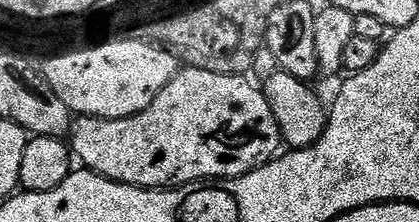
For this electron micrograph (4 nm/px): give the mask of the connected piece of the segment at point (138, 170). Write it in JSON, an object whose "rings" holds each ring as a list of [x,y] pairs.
{"rings":[[[180,67],[165,90],[161,90],[149,107],[136,116],[124,120],[78,117],[69,133],[69,147],[74,159],[78,163],[80,160],[86,171],[115,180],[118,184],[136,184],[138,188],[160,190],[196,182],[233,180],[267,163],[280,151],[281,137],[279,123],[263,97],[262,87],[254,88],[243,76],[231,76],[227,72],[207,68]]]}

